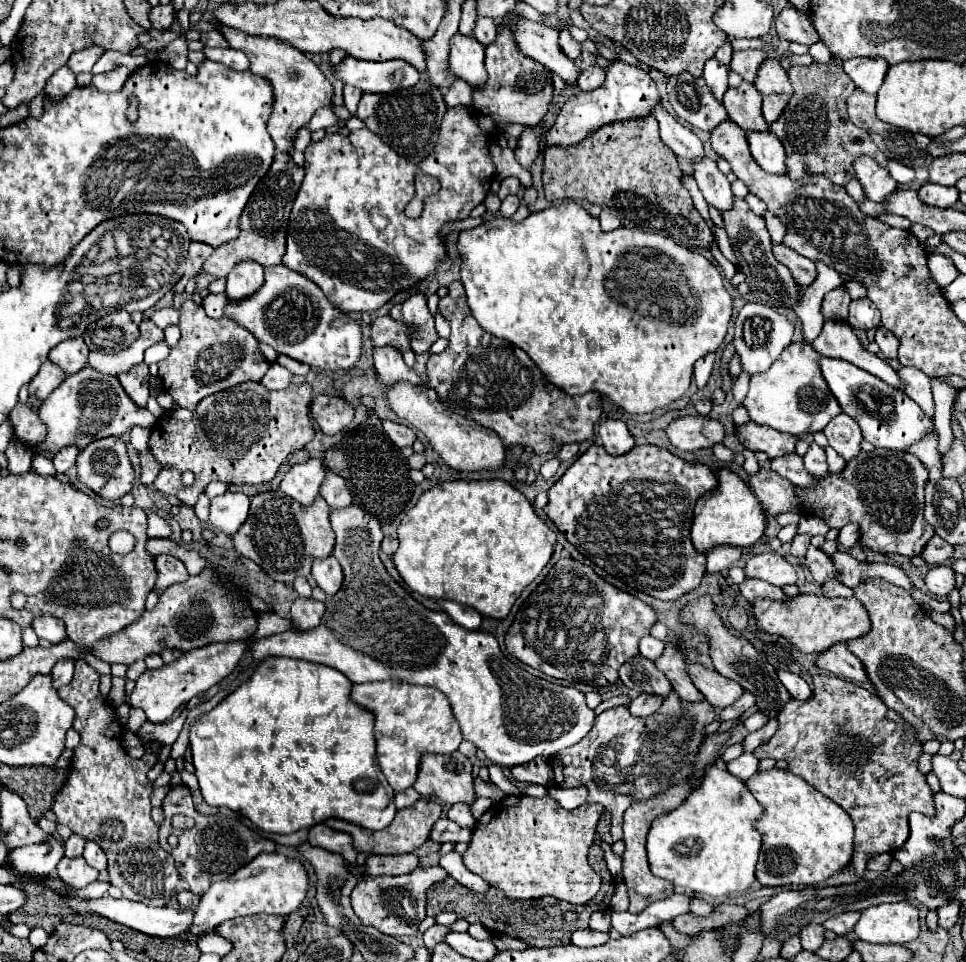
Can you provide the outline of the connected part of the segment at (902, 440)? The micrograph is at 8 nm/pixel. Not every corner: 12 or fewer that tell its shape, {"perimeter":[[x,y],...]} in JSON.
{"perimeter":[[832,357],[818,367],[872,445],[906,451],[932,421],[908,395]]}

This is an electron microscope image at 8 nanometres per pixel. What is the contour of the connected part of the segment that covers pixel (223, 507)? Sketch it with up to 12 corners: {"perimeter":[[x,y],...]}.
{"perimeter":[[226,491],[210,503],[210,523],[232,537],[250,497]]}

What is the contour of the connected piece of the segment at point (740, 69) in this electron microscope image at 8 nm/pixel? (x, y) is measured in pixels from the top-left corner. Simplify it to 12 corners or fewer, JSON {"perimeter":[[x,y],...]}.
{"perimeter":[[760,49],[734,51],[732,71],[754,81],[766,53]]}

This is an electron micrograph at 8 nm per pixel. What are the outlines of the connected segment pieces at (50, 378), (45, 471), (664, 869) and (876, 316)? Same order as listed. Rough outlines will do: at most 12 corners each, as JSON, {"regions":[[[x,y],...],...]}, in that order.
{"regions":[[[46,361],[28,383],[30,397],[44,401],[66,375]],[[34,455],[32,467],[40,475],[56,475],[52,461]],[[712,767],[648,833],[652,875],[702,897],[756,881],[764,807]],[[864,297],[850,303],[854,329],[880,325],[880,311]]]}

